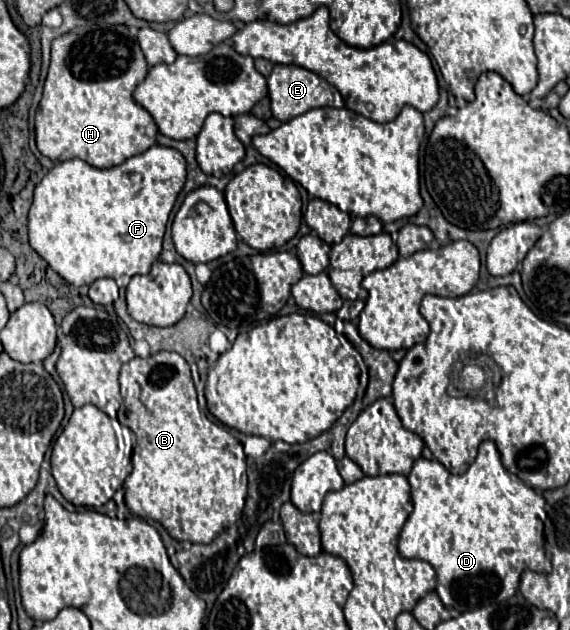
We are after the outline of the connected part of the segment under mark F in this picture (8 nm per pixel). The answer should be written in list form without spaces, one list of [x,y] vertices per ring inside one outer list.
[[[160,144],[146,152],[128,158],[114,168],[94,168],[88,162],[74,158],[56,164],[36,186],[34,200],[28,212],[30,246],[48,262],[48,266],[72,286],[92,284],[98,278],[120,278],[148,274],[162,252],[162,236],[176,196],[186,180],[184,156]]]

